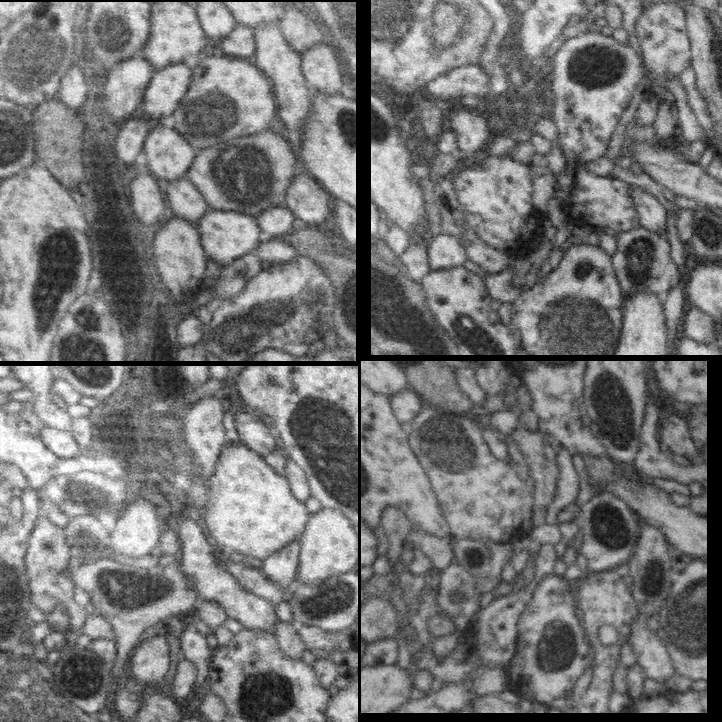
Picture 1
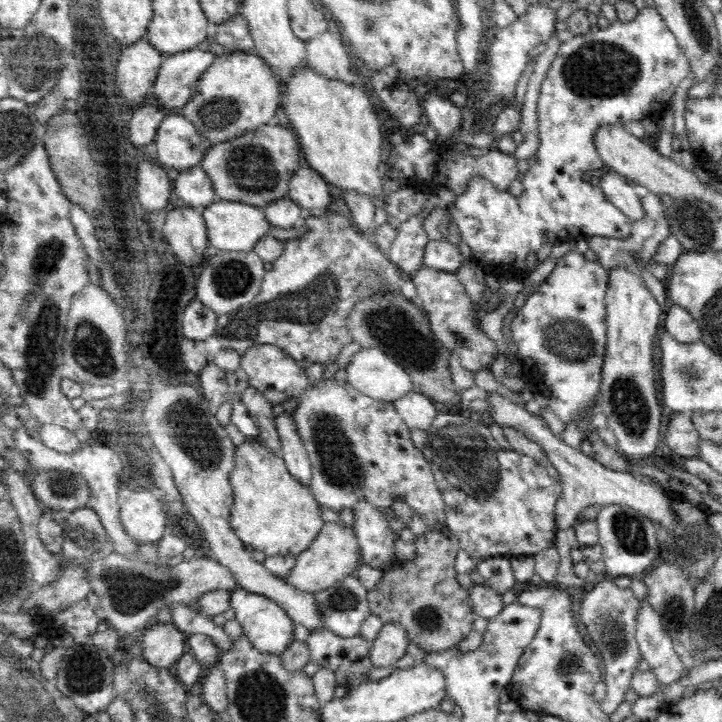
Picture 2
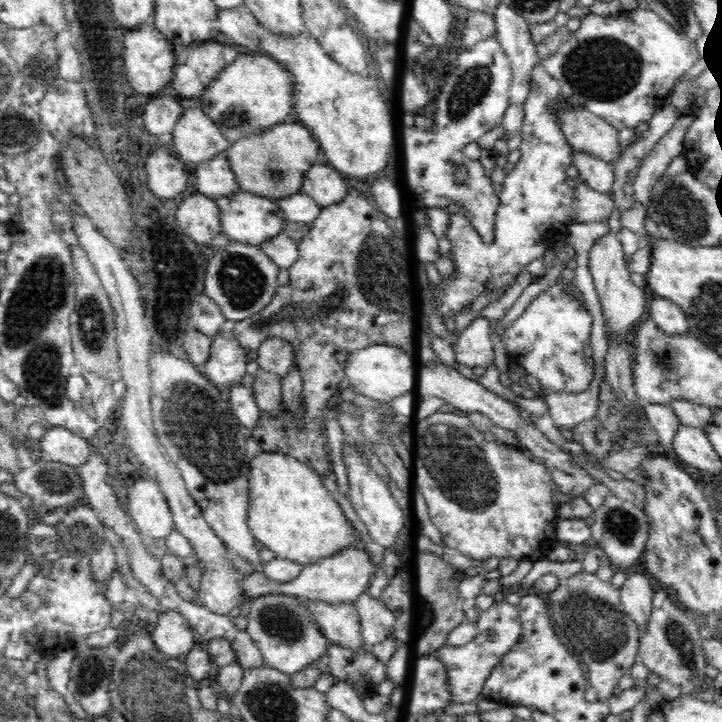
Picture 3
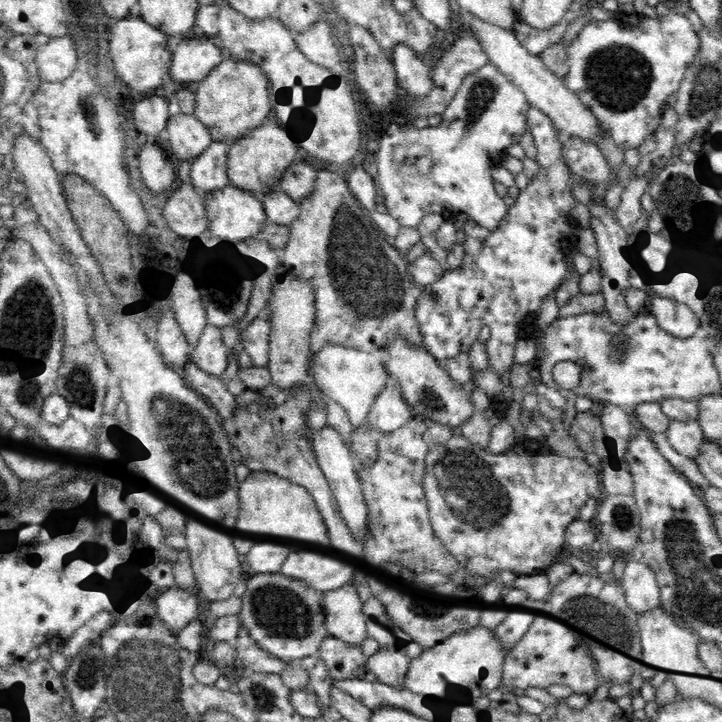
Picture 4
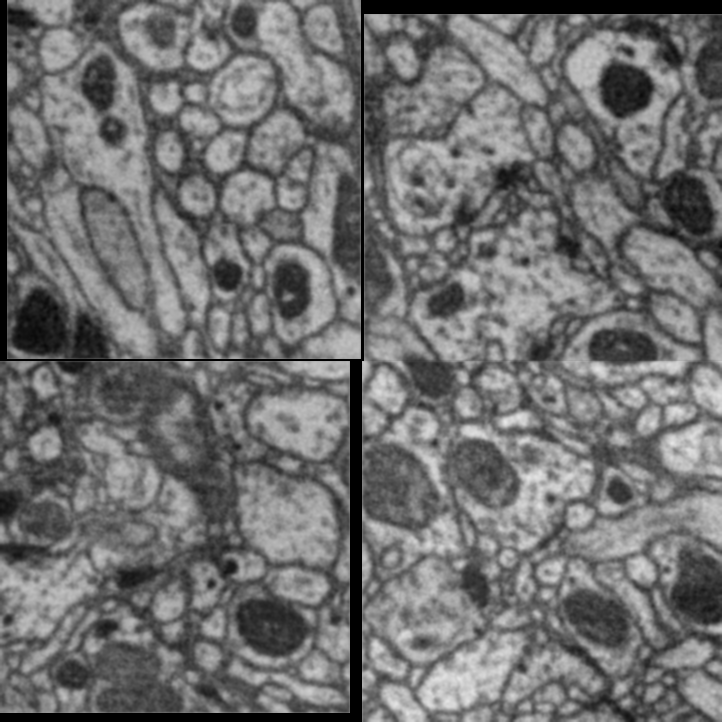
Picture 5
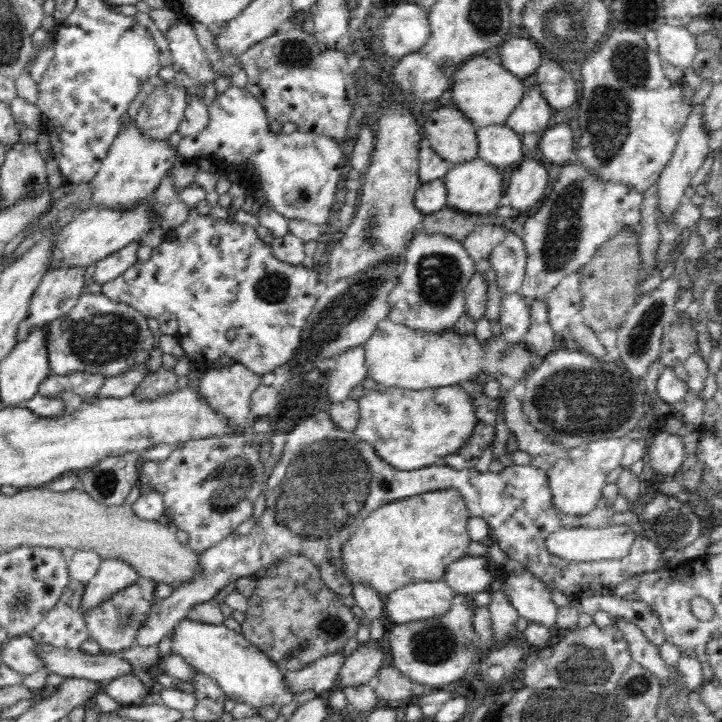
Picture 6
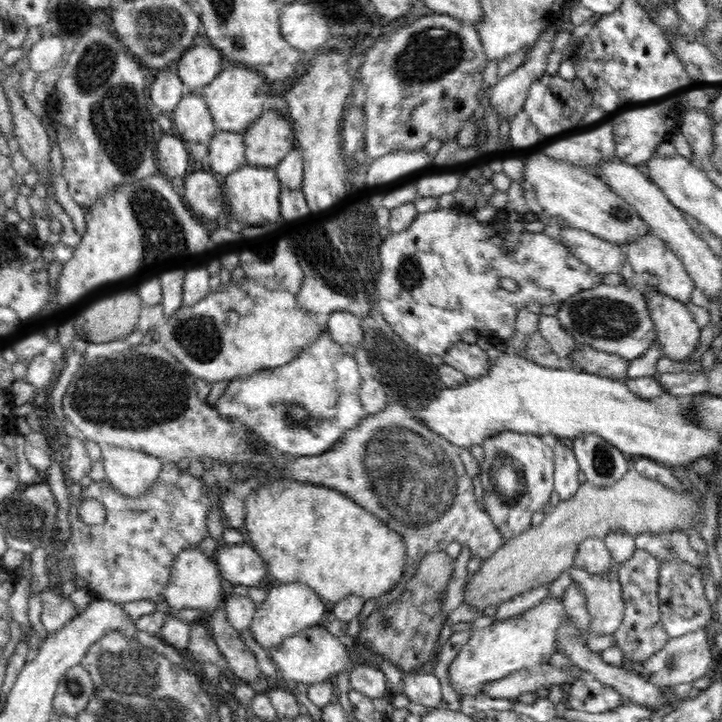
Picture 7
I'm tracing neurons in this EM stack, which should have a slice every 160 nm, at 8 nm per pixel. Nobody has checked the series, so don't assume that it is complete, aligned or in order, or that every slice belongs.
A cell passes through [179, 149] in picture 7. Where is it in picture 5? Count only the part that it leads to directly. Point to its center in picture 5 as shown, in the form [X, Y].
[172, 151]

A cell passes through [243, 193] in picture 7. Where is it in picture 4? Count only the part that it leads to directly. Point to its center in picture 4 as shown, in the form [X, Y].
[235, 214]

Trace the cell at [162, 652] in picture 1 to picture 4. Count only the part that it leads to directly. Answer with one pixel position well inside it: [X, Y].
[178, 608]

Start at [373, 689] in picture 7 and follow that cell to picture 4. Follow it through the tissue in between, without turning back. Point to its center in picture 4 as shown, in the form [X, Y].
[347, 620]

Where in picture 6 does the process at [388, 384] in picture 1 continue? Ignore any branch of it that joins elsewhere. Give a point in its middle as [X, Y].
[394, 357]

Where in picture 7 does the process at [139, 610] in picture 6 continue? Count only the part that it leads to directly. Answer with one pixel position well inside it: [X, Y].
[604, 595]

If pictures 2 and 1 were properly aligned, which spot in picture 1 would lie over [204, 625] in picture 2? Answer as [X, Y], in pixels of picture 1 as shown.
[200, 629]

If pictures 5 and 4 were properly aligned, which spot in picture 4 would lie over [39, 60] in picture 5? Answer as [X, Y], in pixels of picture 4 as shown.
[31, 67]

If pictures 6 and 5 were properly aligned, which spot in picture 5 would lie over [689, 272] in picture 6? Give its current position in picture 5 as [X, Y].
[39, 269]

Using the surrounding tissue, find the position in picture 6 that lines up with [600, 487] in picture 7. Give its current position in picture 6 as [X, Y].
[109, 502]

